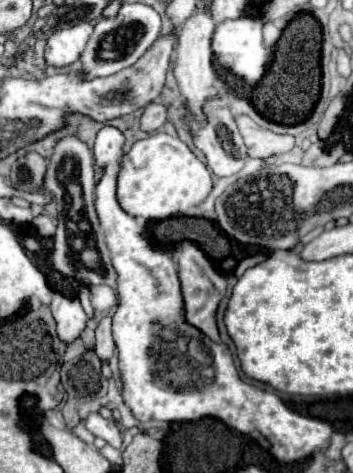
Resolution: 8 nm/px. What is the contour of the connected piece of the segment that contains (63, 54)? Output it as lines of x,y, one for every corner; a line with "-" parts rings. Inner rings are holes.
82,22
78,26
72,26
68,30
54,32
46,42
44,60
46,64
54,68
66,68
72,62
76,62
92,34
92,24

